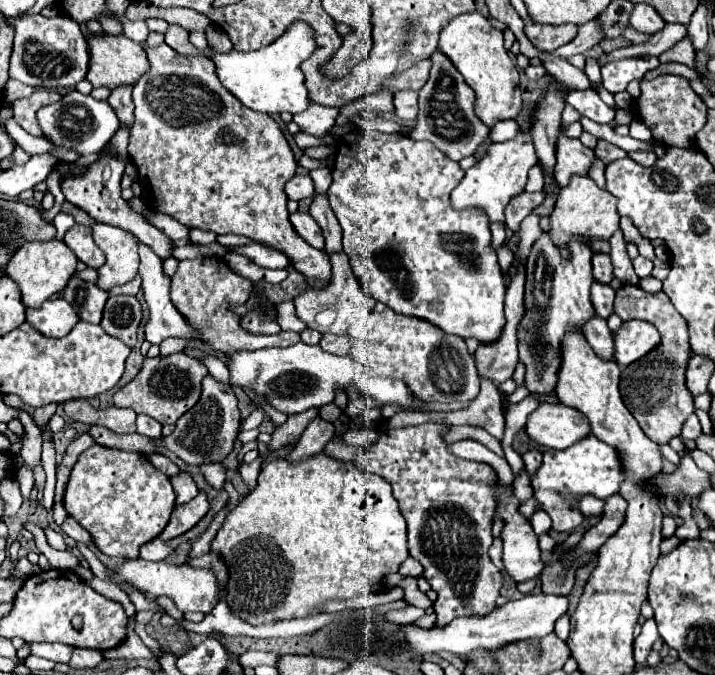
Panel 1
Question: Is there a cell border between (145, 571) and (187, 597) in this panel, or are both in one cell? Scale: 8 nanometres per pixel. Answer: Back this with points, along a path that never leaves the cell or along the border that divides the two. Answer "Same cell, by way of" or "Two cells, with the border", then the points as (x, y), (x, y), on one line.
Same cell, by way of (167, 581)

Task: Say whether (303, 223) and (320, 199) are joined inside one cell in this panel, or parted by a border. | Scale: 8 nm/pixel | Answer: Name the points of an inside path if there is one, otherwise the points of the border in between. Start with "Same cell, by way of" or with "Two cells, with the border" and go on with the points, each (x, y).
Two cells, with the border (309, 213), (315, 219), (315, 222), (317, 222), (317, 224), (319, 224), (319, 226), (321, 227), (325, 239), (324, 251)

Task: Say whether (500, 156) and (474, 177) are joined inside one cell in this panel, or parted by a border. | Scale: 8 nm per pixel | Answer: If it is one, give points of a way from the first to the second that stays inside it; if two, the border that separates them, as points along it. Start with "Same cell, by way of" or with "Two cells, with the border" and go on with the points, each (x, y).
Same cell, by way of (487, 168)

